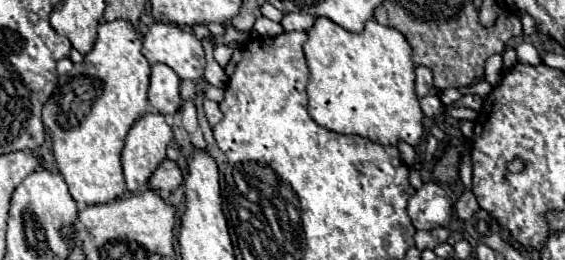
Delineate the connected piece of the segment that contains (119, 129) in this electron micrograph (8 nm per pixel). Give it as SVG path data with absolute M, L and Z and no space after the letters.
M127 21L101 23L93 49L85 55L85 61L75 65L71 73L59 75L57 89L43 107L43 125L53 139L53 155L59 173L69 185L69 193L79 205L103 205L119 199L125 193L125 179L121 169L121 151L125 135L137 117L147 113L147 87L151 65L141 55L141 37L137 29Z

